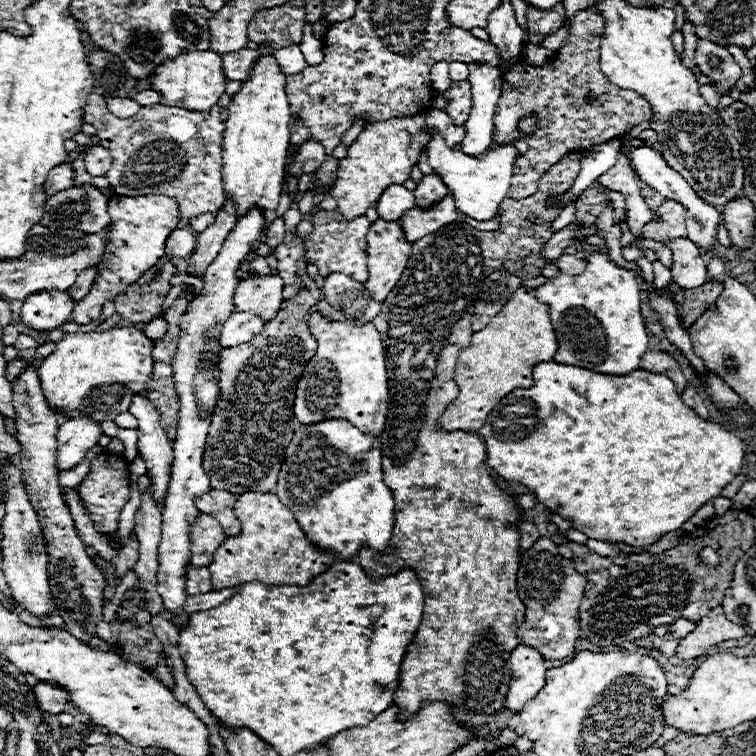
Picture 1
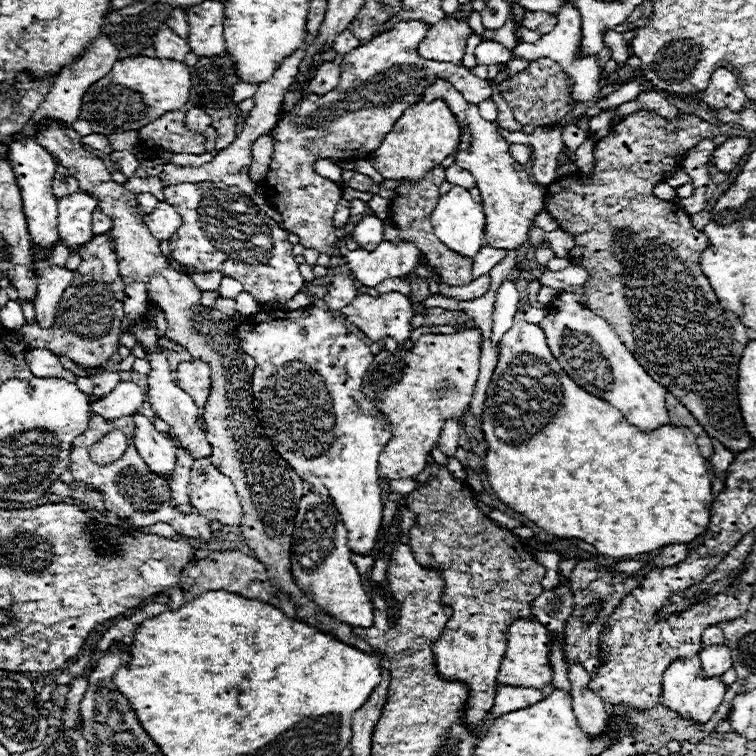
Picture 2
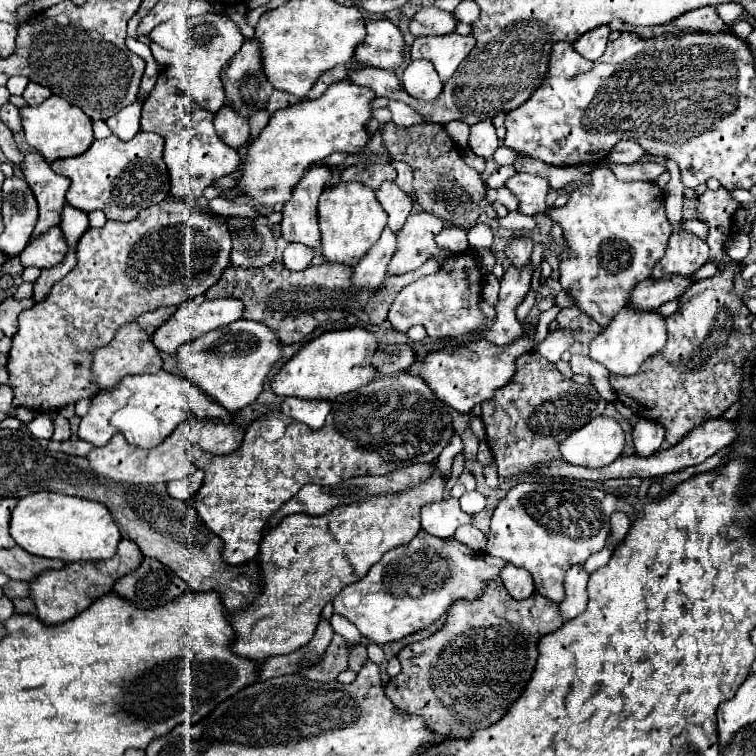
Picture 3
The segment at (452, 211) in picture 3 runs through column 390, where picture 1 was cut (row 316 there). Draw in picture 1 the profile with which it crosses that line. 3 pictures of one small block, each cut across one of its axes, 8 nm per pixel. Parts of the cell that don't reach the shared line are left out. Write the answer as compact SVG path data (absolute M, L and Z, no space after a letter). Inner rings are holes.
M168 256L160 258L154 270L158 270L158 276L150 284L142 284L140 288L130 288L128 292L124 292L124 296L116 300L118 314L122 316L122 320L126 320L132 326L142 328L150 320L160 316L160 306L172 288L170 280L178 274L176 266ZM136 320L142 320L142 322L136 322Z

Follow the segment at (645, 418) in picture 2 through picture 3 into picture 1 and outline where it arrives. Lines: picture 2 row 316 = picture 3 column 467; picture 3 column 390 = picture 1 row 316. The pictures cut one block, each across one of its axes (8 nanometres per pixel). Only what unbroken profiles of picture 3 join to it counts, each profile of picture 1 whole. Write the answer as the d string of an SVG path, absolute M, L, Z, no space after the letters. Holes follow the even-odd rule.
M594 252L586 260L588 260L588 266L580 276L556 274L536 288L536 298L548 304L550 320L556 332L558 352L554 360L562 364L570 364L570 366L588 368L600 374L626 376L628 372L634 372L640 368L642 356L648 350L648 334L640 314L640 286L638 286L640 278L632 270L618 268L602 252Z

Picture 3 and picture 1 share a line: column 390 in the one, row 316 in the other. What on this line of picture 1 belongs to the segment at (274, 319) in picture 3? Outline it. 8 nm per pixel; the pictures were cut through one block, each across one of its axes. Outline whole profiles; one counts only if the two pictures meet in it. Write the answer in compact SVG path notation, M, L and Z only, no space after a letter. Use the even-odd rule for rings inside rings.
M286 176L286 184L292 196L292 206L282 216L286 222L284 242L274 250L278 258L276 270L284 280L284 304L280 312L264 326L264 330L250 342L222 350L218 376L220 398L216 402L206 452L202 458L204 472L210 476L210 486L228 488L228 492L236 492L236 496L248 490L274 490L280 466L284 462L284 450L292 442L294 434L294 390L306 362L316 352L316 340L312 338L304 316L310 308L318 306L324 294L306 272L306 246L294 232L302 220L296 204L298 178Z

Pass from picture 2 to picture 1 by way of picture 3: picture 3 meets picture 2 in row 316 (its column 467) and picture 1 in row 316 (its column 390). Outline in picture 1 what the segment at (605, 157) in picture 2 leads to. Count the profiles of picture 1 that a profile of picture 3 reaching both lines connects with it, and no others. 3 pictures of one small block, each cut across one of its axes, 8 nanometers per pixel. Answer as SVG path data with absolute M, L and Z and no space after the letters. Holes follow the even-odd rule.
M670 280L670 284L664 288L664 292L670 292L678 304L678 316L680 316L680 324L684 330L688 330L700 316L704 310L708 310L718 296L722 294L724 284L710 280L704 286L696 288L696 290L684 290L680 288L674 280Z

